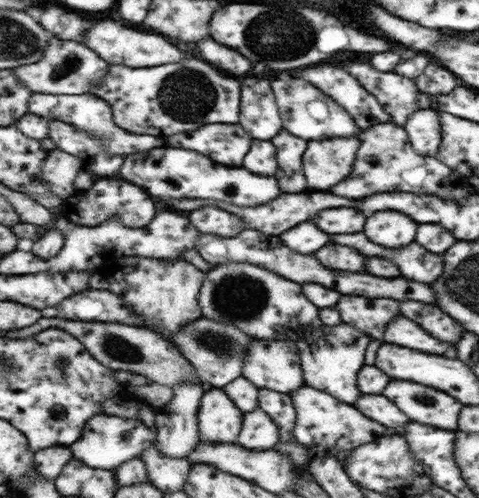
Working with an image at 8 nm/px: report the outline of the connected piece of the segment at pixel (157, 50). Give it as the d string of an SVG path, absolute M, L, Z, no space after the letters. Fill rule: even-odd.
M98 22L94 24L86 38L80 38L80 43L86 44L88 48L92 48L100 58L104 58L110 64L122 64L126 62L126 66L160 66L172 62L180 62L180 60L188 60L190 54L178 50L174 44L170 44L166 38L158 36L158 34L146 34L146 32L138 32L132 28L126 28L118 22Z

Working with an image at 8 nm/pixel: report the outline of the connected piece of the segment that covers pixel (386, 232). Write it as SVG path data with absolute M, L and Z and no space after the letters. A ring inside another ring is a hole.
M386 210L370 216L370 222L366 222L366 234L386 248L400 248L414 240L416 226L418 224L406 214Z

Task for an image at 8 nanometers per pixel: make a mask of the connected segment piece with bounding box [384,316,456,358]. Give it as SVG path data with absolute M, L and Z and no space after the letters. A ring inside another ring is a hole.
M396 318L388 324L386 334L384 334L384 342L392 342L398 346L408 346L414 350L422 350L426 354L448 354L450 358L456 358L456 348L450 342L442 342L434 336L430 336L426 330L422 330L416 322L408 320L408 318Z

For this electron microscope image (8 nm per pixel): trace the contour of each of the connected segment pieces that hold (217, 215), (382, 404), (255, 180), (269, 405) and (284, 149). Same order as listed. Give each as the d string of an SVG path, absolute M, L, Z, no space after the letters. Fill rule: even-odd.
M204 206L196 212L192 212L190 222L194 222L194 226L198 226L200 232L222 234L224 238L236 236L244 230L244 222L238 216L224 212L220 208L212 208L212 206Z
M362 392L358 401L353 405L364 416L383 424L385 428L392 428L400 434L404 434L406 424L410 422L410 418L404 412L400 412L394 402L390 402L386 396L380 396L380 394L372 396L372 394Z
M152 148L148 152L126 156L118 176L126 182L150 190L152 196L162 198L210 198L224 200L236 206L256 206L280 196L276 178L256 176L244 168L226 168L212 162L208 156L194 150L176 150L176 148Z
M260 388L258 390L258 407L280 428L279 442L290 442L295 438L294 426L296 426L297 410L294 409L289 394L282 394L275 390Z
M282 130L278 138L270 140L278 150L278 182L282 182L282 192L302 192L306 188L306 178L302 172L302 152L306 150L306 140Z

